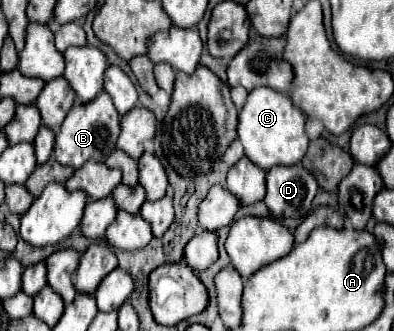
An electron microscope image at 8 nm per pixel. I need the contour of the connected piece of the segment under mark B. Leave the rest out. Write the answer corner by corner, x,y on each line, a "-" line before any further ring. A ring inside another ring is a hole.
102,91
90,103
74,105
70,109
70,113
66,115
66,119
62,123
60,133
56,135
54,157
56,157
58,163
70,165
74,169
82,167
90,159
104,161
106,155
110,155
116,149
118,135
120,135
120,117
118,117
118,111
116,111
114,103
112,103
110,95
106,95
106,91

